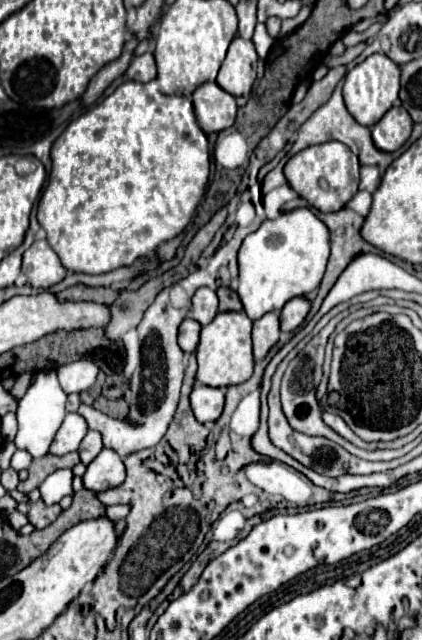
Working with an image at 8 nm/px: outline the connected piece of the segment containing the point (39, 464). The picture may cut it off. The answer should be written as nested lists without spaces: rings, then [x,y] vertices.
[[[78,451],[74,453],[68,453],[68,455],[50,455],[46,453],[44,457],[40,459],[32,459],[30,467],[28,467],[28,479],[26,481],[20,481],[20,491],[34,491],[36,487],[40,487],[40,483],[56,469],[62,469],[62,467],[74,467],[76,463],[80,463],[80,455]]]

